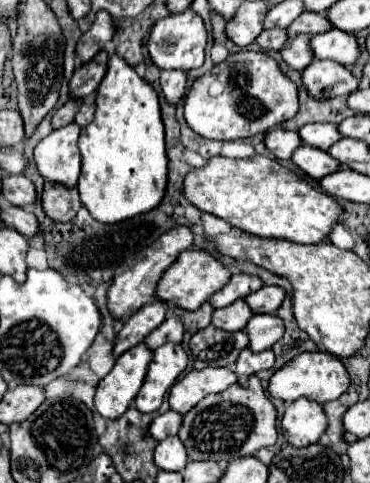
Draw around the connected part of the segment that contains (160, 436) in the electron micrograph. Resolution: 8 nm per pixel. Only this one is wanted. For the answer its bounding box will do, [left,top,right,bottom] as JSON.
[149,410,181,440]

